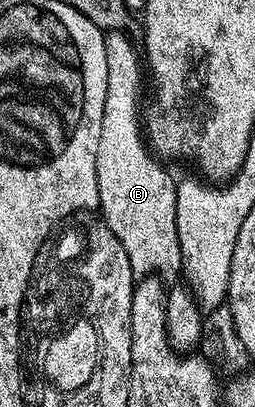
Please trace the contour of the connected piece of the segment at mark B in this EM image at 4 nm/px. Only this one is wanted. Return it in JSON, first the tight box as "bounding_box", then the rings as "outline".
{"bounding_box":[96,31,182,282],"outline":[[[107,31],[106,53],[108,54],[108,94],[104,98],[104,118],[100,126],[100,146],[96,146],[96,182],[98,183],[98,208],[102,221],[120,238],[120,246],[124,246],[124,254],[128,254],[128,262],[132,266],[135,277],[156,276],[166,282],[174,282],[179,279],[182,270],[182,255],[180,254],[180,238],[176,238],[176,180],[165,172],[163,165],[159,163],[153,152],[148,150],[148,145],[144,139],[144,124],[140,119],[140,104],[138,108],[138,90],[144,84],[144,64],[140,59],[139,49],[130,40],[125,31]]]}

